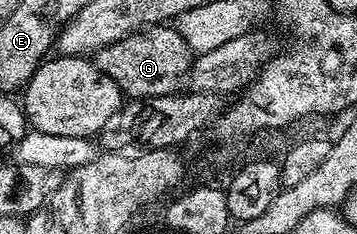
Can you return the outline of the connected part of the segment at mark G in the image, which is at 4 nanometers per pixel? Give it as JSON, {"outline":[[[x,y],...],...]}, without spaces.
{"outline":[[[160,24],[137,30],[127,38],[101,47],[95,51],[93,61],[105,76],[118,84],[128,99],[142,100],[176,93],[191,71],[193,51],[174,25]]]}

